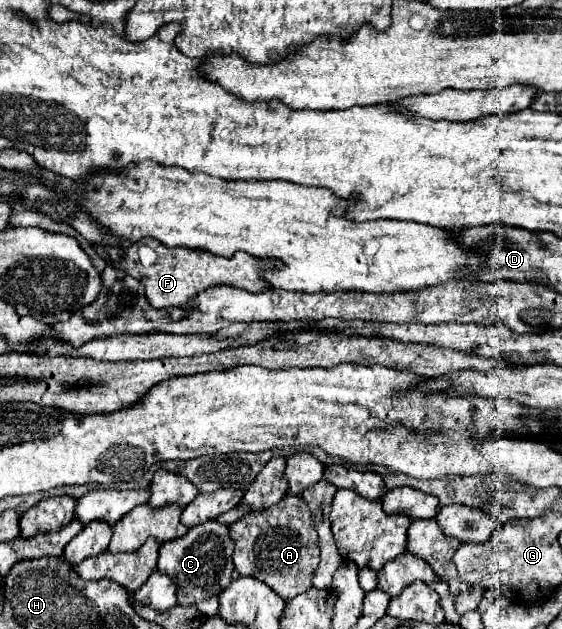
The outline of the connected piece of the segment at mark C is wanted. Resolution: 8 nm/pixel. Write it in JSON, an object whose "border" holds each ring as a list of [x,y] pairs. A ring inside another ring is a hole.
{"border":[[[211,520],[199,526],[189,528],[183,538],[163,542],[159,548],[159,564],[157,570],[171,576],[179,590],[179,604],[189,606],[197,600],[205,600],[211,596],[219,596],[223,588],[233,580],[233,540],[229,536],[229,528]]]}

